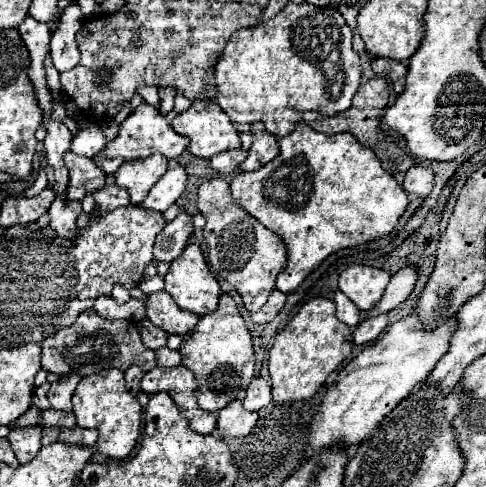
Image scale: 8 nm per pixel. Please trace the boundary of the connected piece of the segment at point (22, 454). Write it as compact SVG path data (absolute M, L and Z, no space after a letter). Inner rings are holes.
M36 426L36 428L12 428L10 430L8 440L16 452L18 464L28 464L38 454L38 450L42 448L40 438L42 438L40 426Z

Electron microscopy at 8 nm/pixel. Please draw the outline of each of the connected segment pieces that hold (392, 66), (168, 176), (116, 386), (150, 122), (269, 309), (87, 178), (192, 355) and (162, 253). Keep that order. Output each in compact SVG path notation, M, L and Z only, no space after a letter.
M374 58L374 60L372 60L372 70L374 70L378 76L386 76L386 78L392 82L396 94L400 94L400 92L404 90L408 66L404 66L402 62L392 60L392 58Z
M174 164L168 168L168 172L156 182L156 186L150 190L150 194L144 198L140 204L146 210L156 210L156 212L166 212L184 192L188 174L182 166Z
M110 368L110 370L104 370L102 374L86 376L78 384L72 402L74 402L74 414L78 420L78 426L96 428L100 432L96 444L102 454L122 460L132 452L140 436L142 406L136 400L136 396L132 396L130 390L126 388L124 372L120 372L118 368Z
M142 102L120 126L120 134L116 140L106 144L106 150L100 152L104 158L122 156L124 160L144 160L152 154L164 154L168 160L176 160L184 150L188 148L188 138L176 134L172 126L166 122L166 118L158 112L156 106Z
M274 288L274 290L270 292L268 302L266 302L258 312L254 312L254 314L250 316L252 322L270 322L270 320L274 320L276 314L282 310L284 302L286 302L286 294Z
M66 152L64 162L70 172L70 186L68 186L70 200L82 200L86 194L104 186L106 174L94 164L92 158L78 156L74 152Z
M228 294L220 296L218 310L198 320L196 328L184 336L180 346L182 364L190 368L198 382L198 404L202 410L218 412L234 400L242 400L250 380L254 378L254 348L252 336L246 328L234 300Z
M182 212L156 236L154 242L154 260L172 262L186 248L188 236L192 232L192 216Z

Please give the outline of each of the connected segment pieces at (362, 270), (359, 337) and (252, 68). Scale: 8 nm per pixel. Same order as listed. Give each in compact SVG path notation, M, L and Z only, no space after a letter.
M350 266L340 274L340 290L360 308L370 310L380 298L390 274L372 266Z
M380 314L380 316L374 316L374 318L364 318L356 328L354 328L354 342L360 346L360 344L370 344L374 342L388 326L388 320L386 320L386 314Z
M288 2L280 14L268 22L234 32L216 64L216 104L232 122L262 122L266 130L278 138L288 136L292 126L302 120L298 112L316 110L324 116L336 116L352 106L352 98L360 86L360 58L352 50L352 30L338 10L316 8L312 4Z

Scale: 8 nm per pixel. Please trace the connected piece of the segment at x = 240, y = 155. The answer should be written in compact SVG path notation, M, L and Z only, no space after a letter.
M228 150L222 154L216 154L210 158L210 166L220 174L234 174L240 166L240 162L248 156L246 150Z

